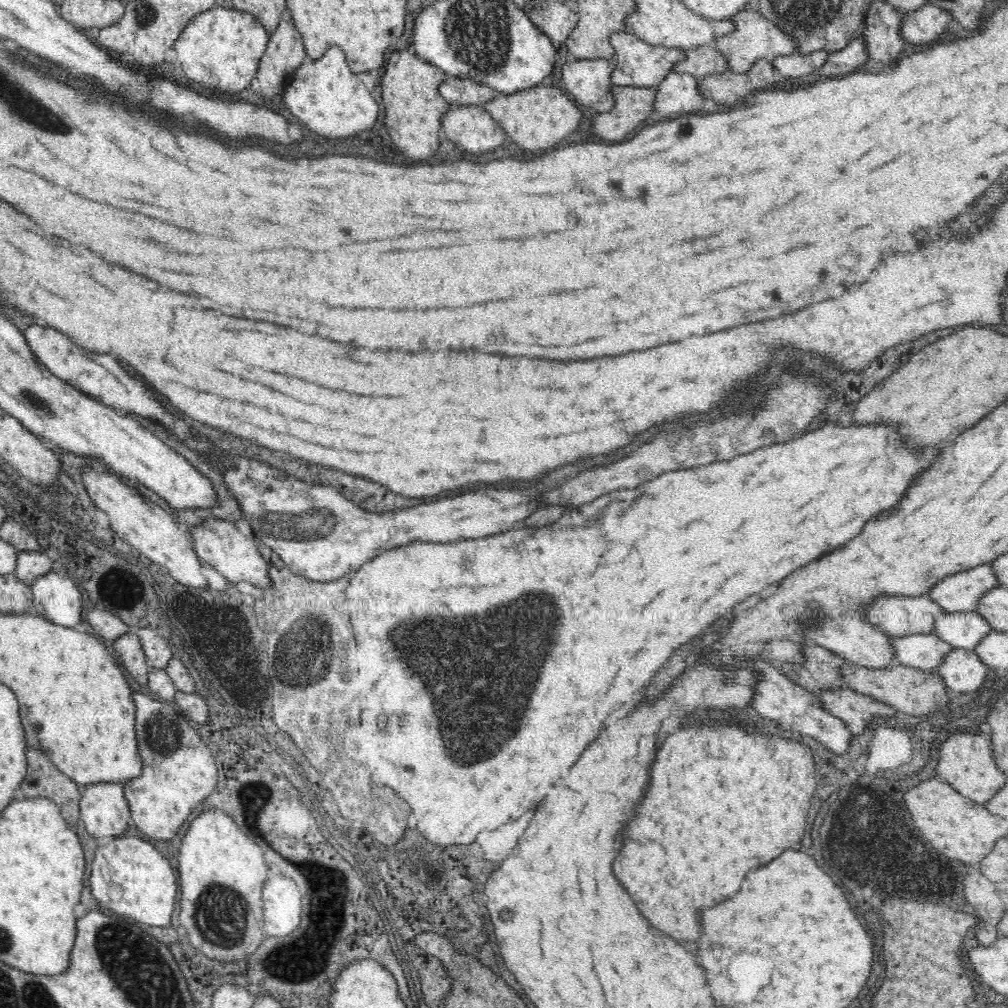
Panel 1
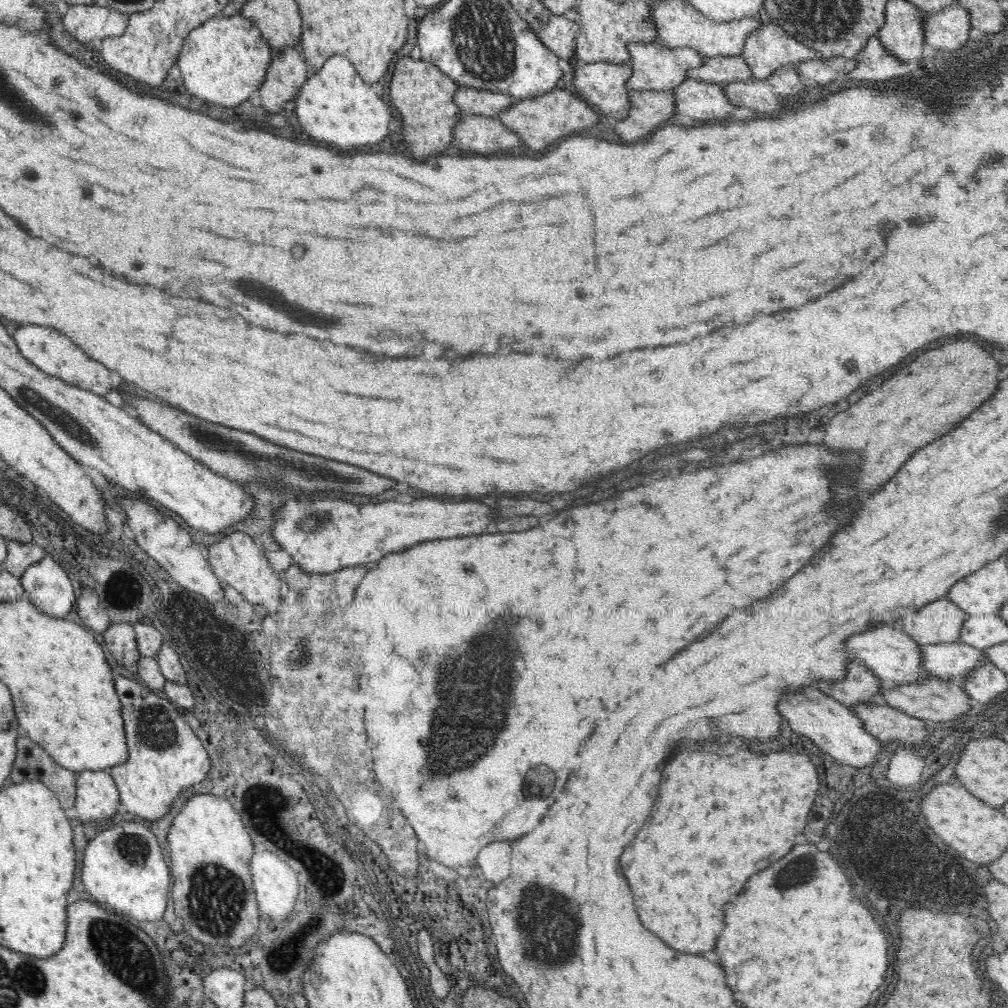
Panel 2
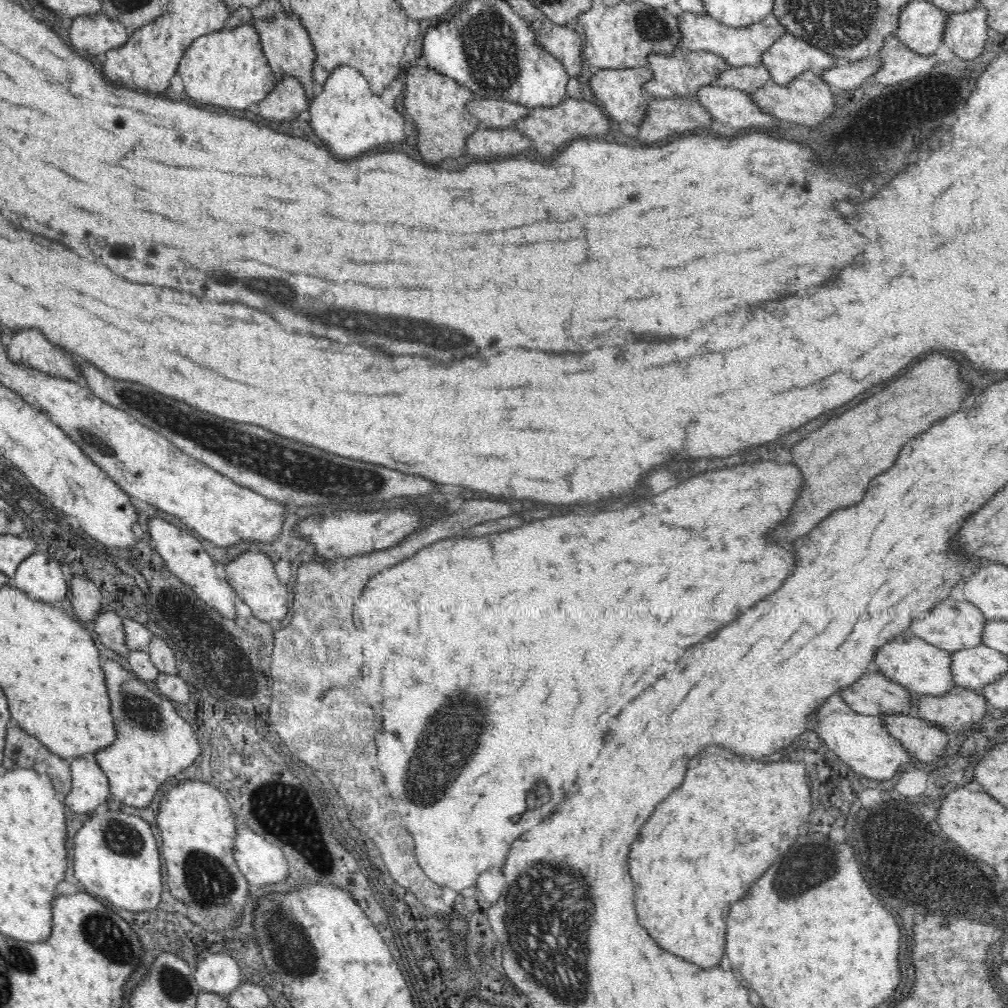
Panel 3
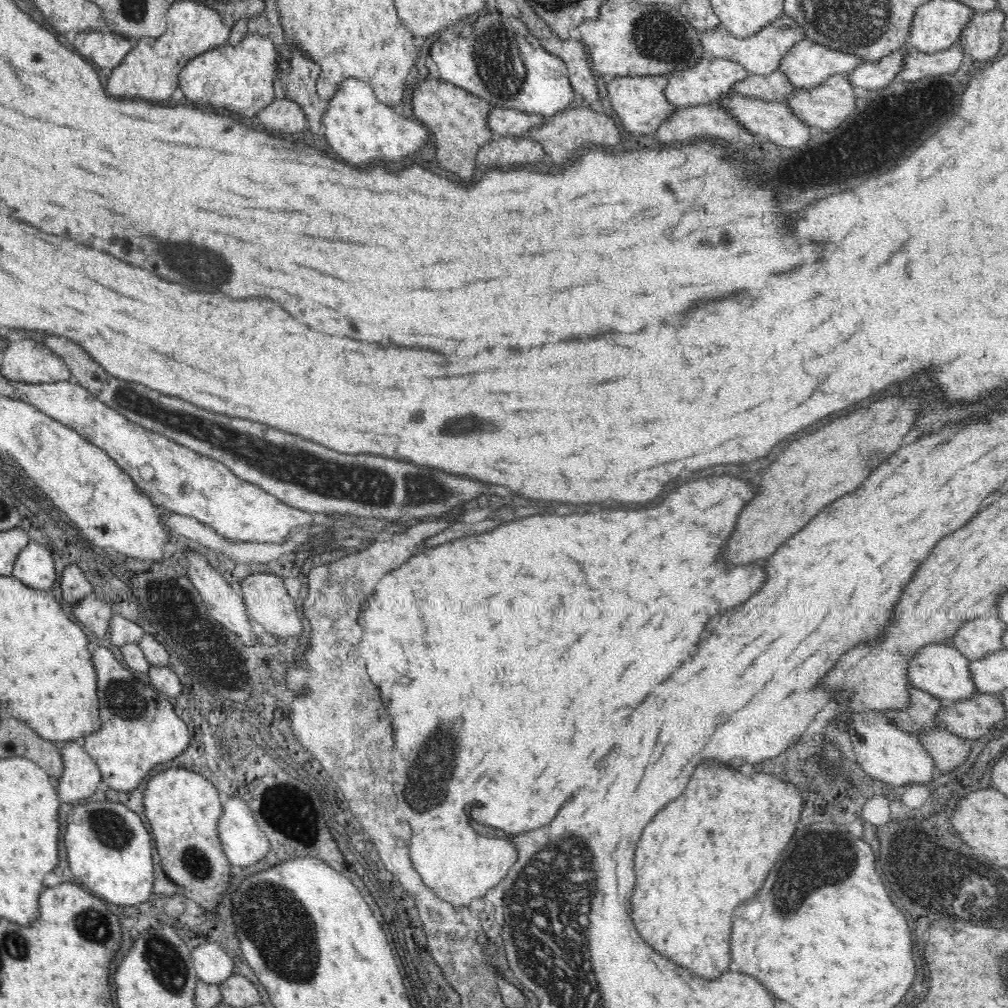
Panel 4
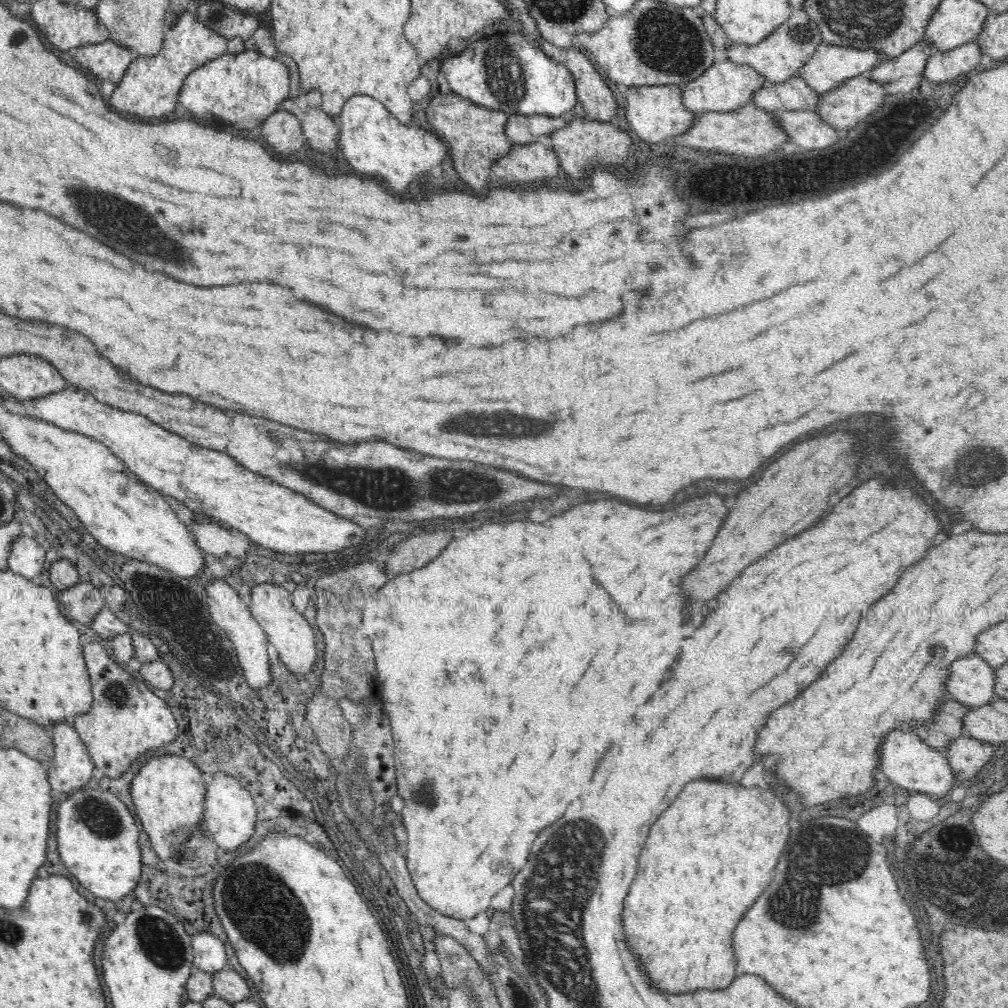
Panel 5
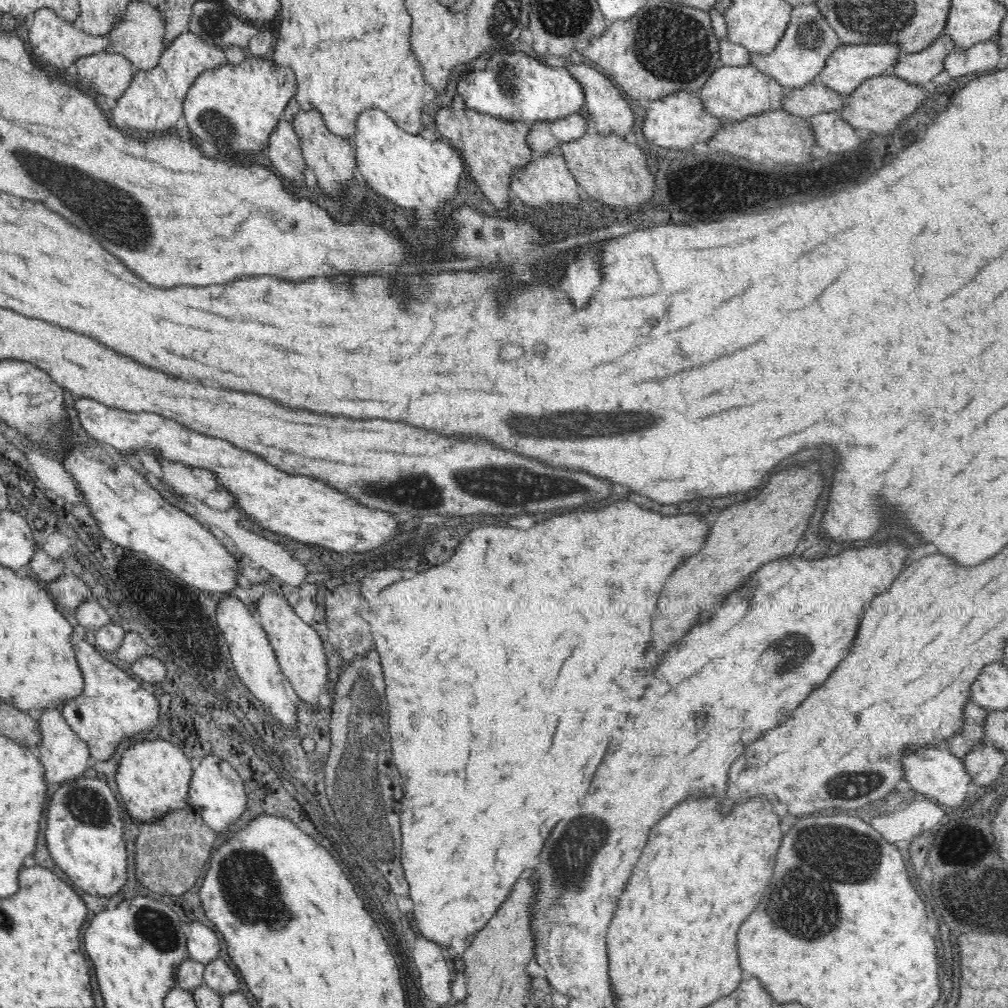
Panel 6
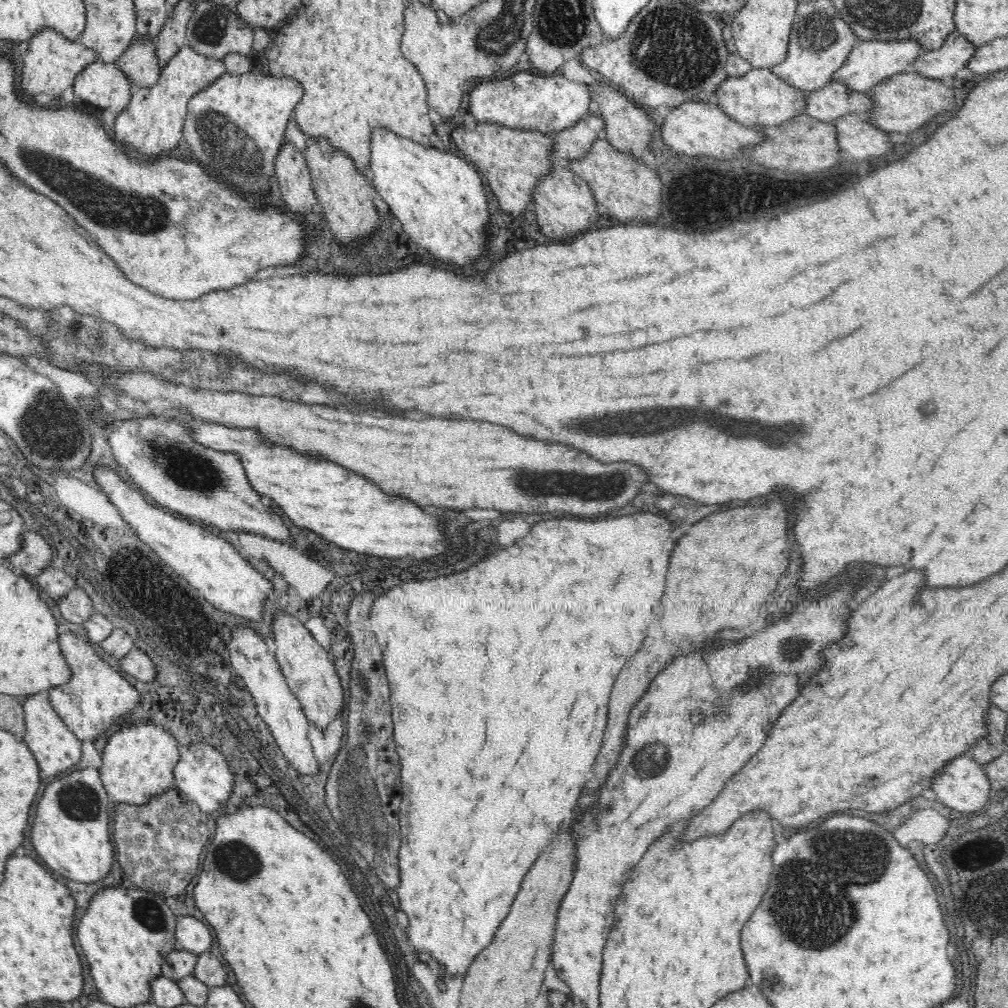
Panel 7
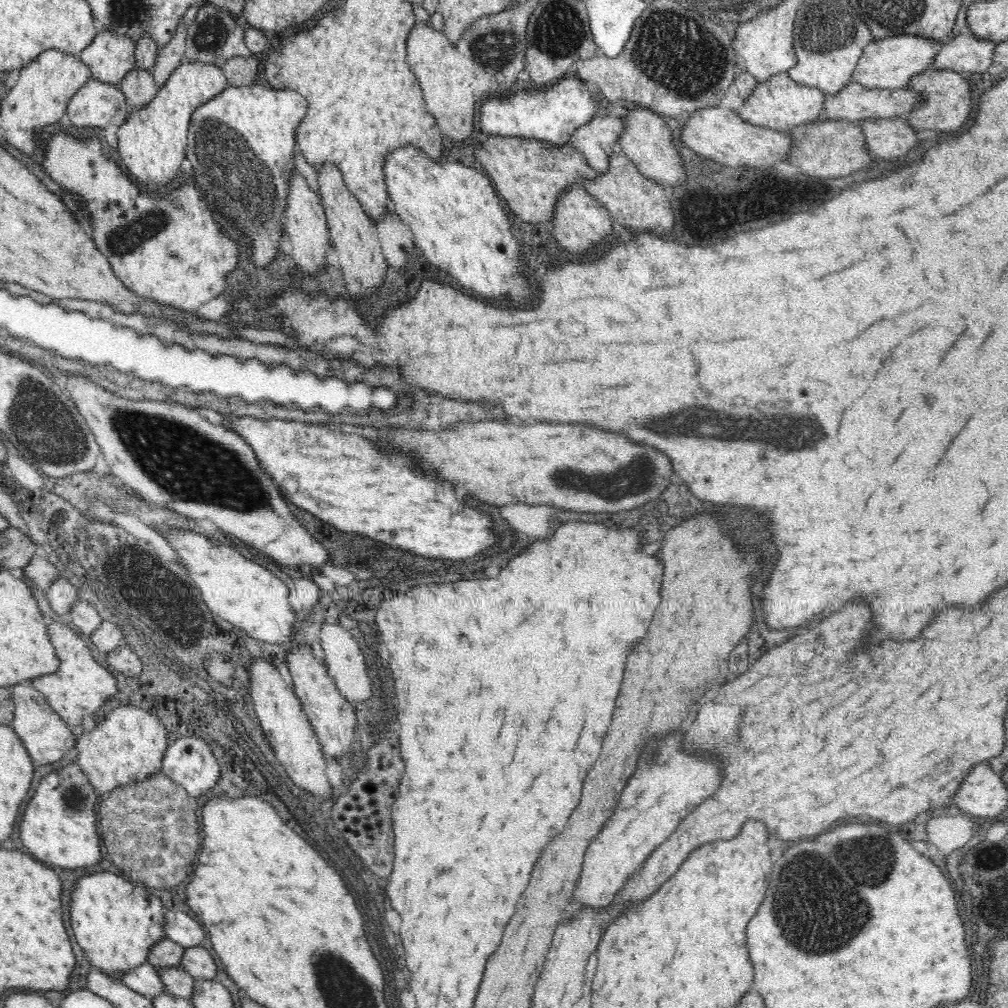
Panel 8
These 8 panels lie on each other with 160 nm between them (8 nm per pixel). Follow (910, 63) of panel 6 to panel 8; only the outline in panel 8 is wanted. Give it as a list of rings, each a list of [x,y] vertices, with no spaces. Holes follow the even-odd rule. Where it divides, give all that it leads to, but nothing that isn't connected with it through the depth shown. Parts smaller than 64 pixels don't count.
[[[975,36],[954,37],[942,44],[933,68],[949,68],[960,74],[987,72],[993,65],[997,43]]]

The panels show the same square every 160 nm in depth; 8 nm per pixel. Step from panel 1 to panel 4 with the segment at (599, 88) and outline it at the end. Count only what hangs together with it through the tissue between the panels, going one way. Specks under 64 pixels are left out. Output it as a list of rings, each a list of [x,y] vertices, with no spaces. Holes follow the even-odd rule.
[[[667,76],[616,77],[607,80],[608,94],[616,116],[628,132],[640,134],[640,140],[645,135],[654,135],[657,128],[675,113],[676,106],[670,104],[665,95],[668,81]]]

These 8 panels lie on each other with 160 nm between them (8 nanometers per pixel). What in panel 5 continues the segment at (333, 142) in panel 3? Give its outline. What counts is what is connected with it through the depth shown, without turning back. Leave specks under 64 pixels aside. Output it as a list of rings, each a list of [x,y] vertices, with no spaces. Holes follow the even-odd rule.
[[[358,95],[344,103],[337,121],[340,127],[339,146],[344,158],[358,172],[382,178],[396,194],[406,194],[408,186],[430,168],[443,164],[449,146],[435,133],[403,125],[378,100]]]

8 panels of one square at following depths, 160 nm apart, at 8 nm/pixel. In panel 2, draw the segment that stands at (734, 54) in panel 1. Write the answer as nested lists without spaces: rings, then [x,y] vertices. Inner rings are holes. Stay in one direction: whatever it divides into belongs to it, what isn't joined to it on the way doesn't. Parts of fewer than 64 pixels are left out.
[[[764,19],[764,24],[746,39],[742,57],[756,79],[767,79],[784,65],[816,59],[817,51],[789,35],[781,26]]]

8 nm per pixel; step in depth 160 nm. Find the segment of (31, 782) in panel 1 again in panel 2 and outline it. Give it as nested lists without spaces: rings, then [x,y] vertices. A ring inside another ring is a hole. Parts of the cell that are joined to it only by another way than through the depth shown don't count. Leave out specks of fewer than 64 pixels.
[[[20,734],[16,740],[16,758],[10,770],[9,781],[20,783],[41,779],[66,809],[74,806],[76,778],[77,773],[60,768],[39,744]]]

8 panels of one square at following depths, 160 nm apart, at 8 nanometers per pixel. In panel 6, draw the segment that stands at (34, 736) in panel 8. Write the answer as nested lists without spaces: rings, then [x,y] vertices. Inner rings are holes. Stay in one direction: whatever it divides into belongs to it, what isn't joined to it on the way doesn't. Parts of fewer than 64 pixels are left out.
[[[42,708],[34,715],[41,733],[35,750],[44,766],[45,780],[63,783],[82,776],[90,756],[88,745],[69,727],[59,709]]]

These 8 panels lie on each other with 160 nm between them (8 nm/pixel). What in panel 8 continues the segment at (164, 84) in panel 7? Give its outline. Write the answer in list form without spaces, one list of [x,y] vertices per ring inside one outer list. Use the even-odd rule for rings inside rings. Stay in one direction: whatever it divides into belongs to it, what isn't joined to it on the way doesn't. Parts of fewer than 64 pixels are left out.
[[[183,62],[169,76],[156,96],[119,126],[117,161],[130,172],[130,178],[151,193],[165,193],[178,176],[187,158],[187,132],[192,113],[218,96],[228,86],[224,71],[217,66]]]

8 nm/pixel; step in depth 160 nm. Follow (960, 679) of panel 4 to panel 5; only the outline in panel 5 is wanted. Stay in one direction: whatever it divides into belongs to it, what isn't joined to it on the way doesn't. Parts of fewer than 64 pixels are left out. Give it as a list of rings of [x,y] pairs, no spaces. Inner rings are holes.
[[[977,654],[970,655],[952,664],[947,693],[968,708],[981,707],[998,699],[995,684],[995,668]]]

